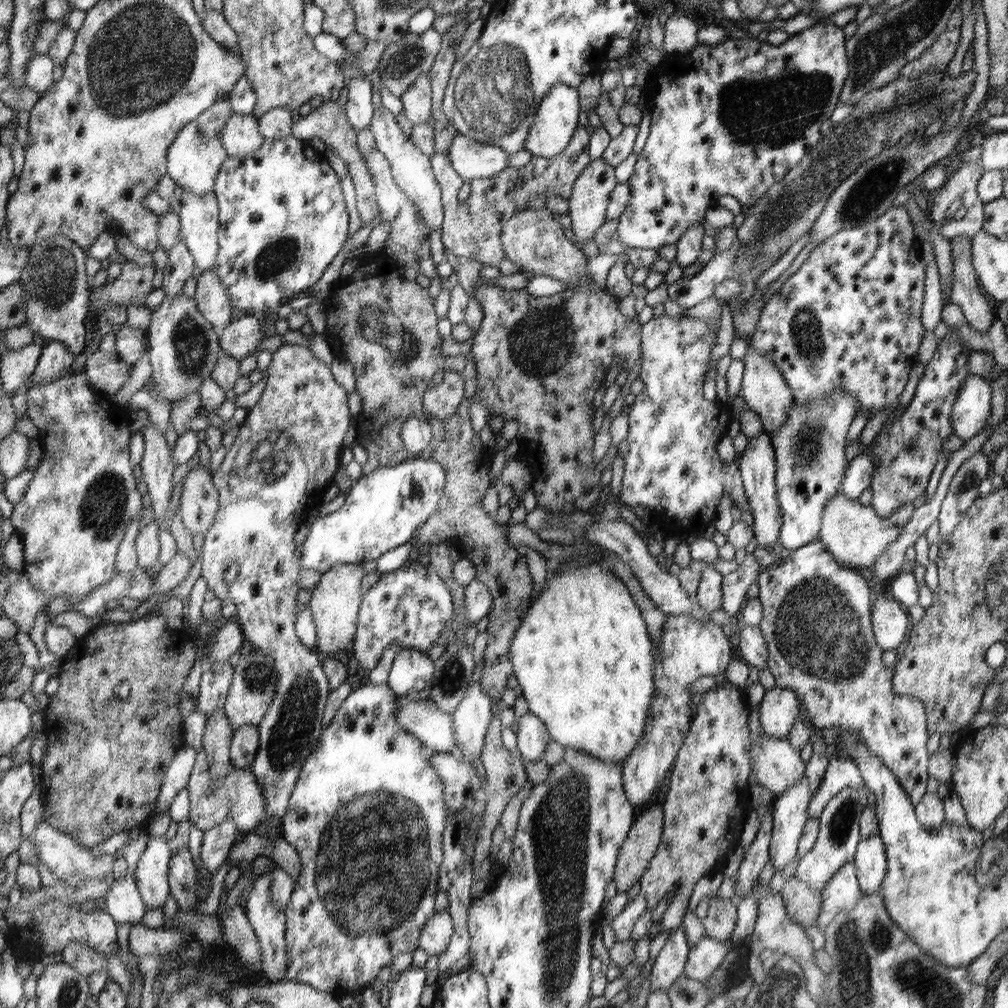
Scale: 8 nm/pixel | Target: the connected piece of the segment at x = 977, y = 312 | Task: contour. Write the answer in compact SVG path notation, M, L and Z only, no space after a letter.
M960 235L951 239L953 255L952 290L949 299L962 308L966 320L978 330L986 333L990 329L995 315L984 294L980 292L978 277L972 264L971 238Z

